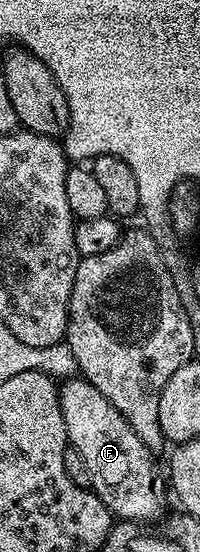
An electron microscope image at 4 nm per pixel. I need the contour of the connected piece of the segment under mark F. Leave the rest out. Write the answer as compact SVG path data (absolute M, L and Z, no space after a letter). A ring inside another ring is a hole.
M80 375L68 378L60 386L59 403L69 444L83 455L83 463L87 463L87 471L93 480L91 488L108 507L110 514L123 521L156 522L162 513L154 450L148 449L143 439L139 439L131 423L123 419L107 395Z

